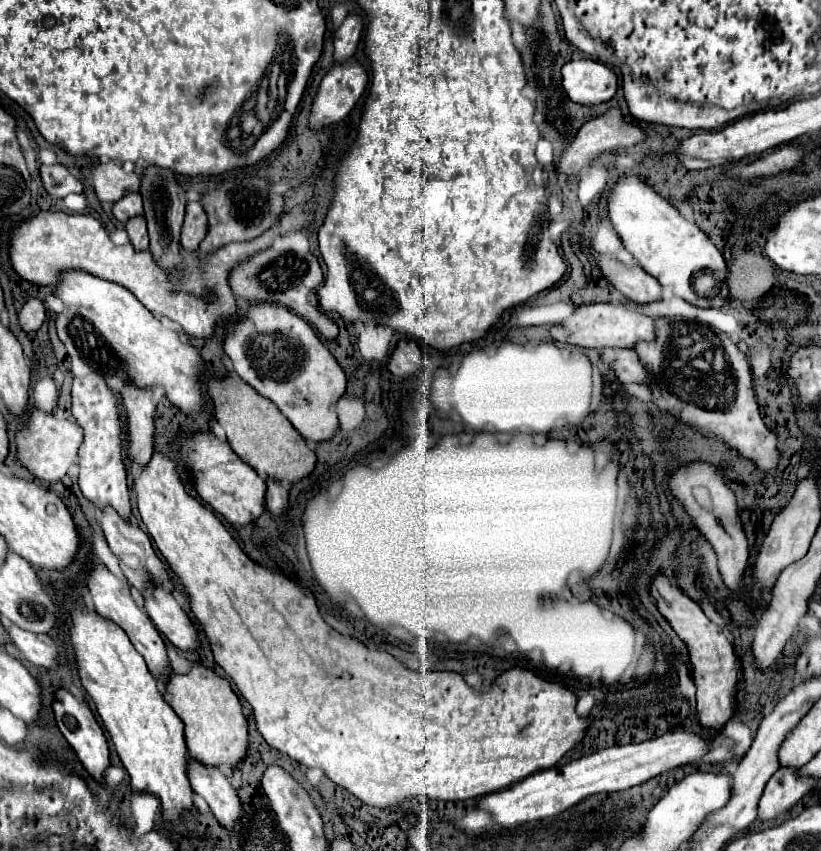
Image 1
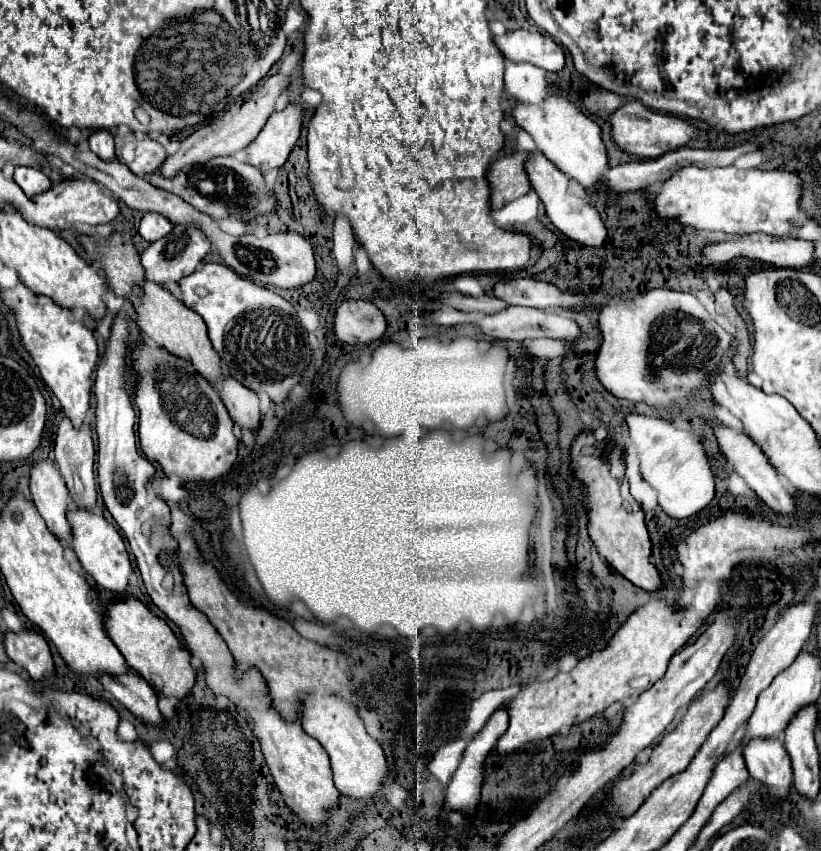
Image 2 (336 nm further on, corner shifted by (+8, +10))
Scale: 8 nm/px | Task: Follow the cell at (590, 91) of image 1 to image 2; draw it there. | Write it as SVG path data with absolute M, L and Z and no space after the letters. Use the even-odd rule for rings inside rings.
M515 30L505 36L495 36L495 42L503 56L513 62L529 62L547 72L559 72L565 66L563 48L541 32Z

